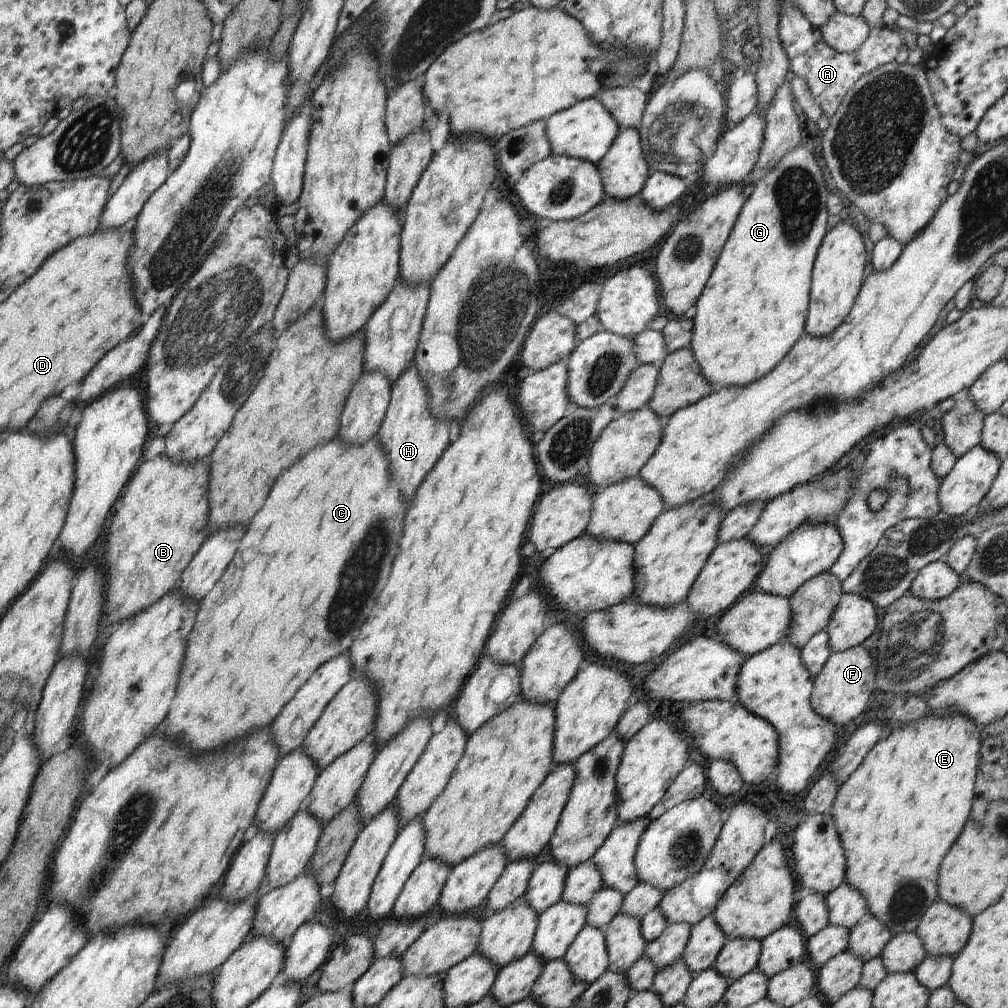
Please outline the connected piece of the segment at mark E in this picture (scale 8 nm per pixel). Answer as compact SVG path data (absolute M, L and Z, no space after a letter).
M933 713L916 723L910 723L895 731L887 732L883 739L870 749L862 764L849 776L848 780L844 781L836 793L829 815L834 821L844 851L845 882L864 897L869 908L868 915L875 916L893 935L903 932L914 933L924 912L934 904L934 901L938 900L937 880L941 862L968 822L973 805L975 778L979 772L979 750L982 742L979 736L978 725L970 717L960 713L951 713L948 717L942 718Z

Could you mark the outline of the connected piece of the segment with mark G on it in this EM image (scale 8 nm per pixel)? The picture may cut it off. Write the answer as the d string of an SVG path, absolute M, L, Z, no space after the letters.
M800 144L780 159L780 162L755 185L754 192L745 200L744 206L738 215L738 220L734 224L732 232L712 269L710 278L707 280L702 294L695 302L696 314L693 317L693 335L689 344L694 353L695 361L700 365L701 373L710 384L721 384L726 387L745 387L754 381L760 380L790 352L794 344L805 334L805 322L809 307L809 290L811 287L811 270L813 269L821 242L829 231L827 220L830 214L826 204L829 195L830 192L826 190L822 171L816 162L815 156L810 149L806 149L804 144Z

